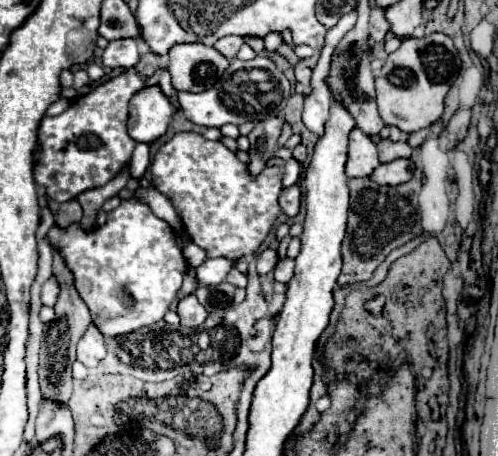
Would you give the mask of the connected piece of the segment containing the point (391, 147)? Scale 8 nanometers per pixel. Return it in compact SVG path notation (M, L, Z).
M380 140L378 142L378 158L382 164L392 162L396 158L410 158L412 148L408 142L392 142L392 140Z

